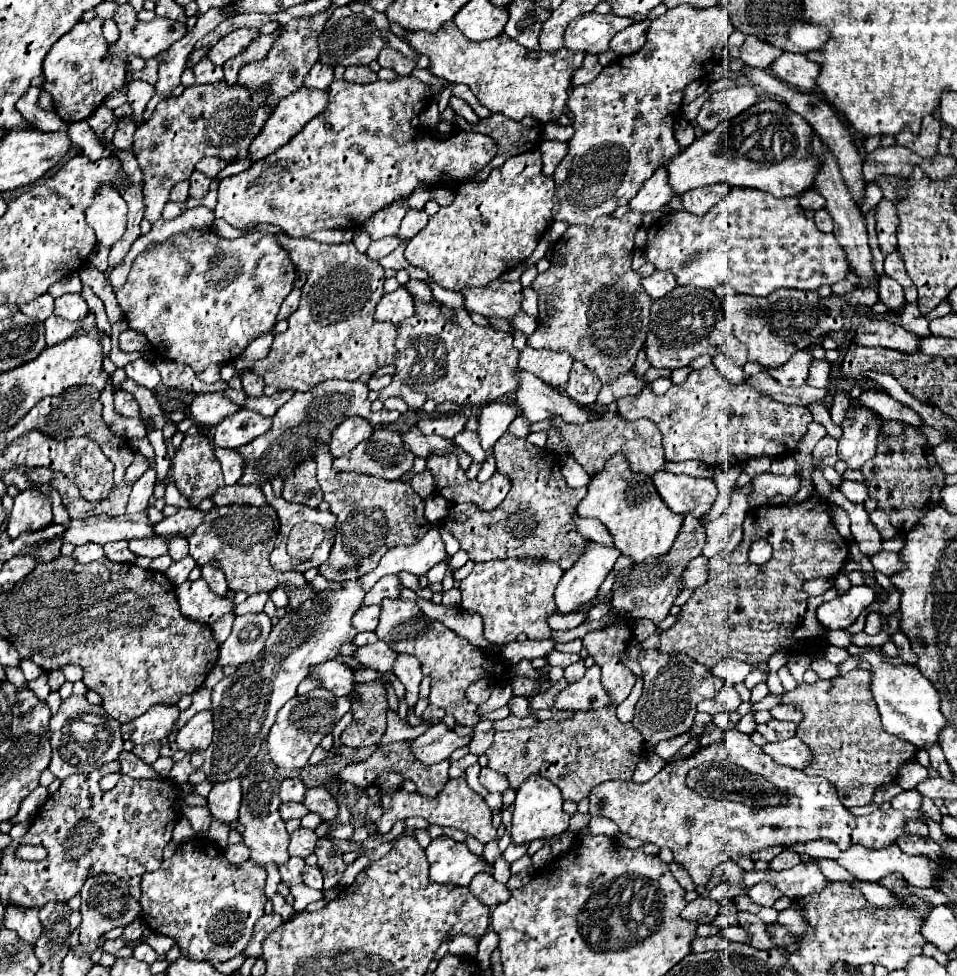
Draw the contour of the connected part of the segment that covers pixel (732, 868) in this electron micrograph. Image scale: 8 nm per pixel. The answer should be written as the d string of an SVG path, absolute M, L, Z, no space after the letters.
M724 861L724 863L720 863L718 865L718 869L714 869L714 873L712 873L712 879L708 881L708 889L712 889L712 887L716 887L716 883L722 883L722 881L730 881L734 887L740 887L740 881L742 881L742 875L744 875L746 871L744 869L740 869L734 861Z

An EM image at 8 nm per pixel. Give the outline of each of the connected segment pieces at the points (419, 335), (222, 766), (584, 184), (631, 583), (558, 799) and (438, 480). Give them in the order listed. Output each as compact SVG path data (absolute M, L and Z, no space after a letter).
M414 297L414 307L416 307L416 309L414 309L414 315L408 317L408 321L402 321L402 323L398 325L398 339L396 339L398 353L396 353L396 359L394 359L394 365L396 365L396 377L404 379L404 381L406 381L410 387L414 387L414 389L422 387L422 391L426 393L426 397L428 397L428 399L434 399L436 403L452 401L452 403L456 403L456 405L468 405L468 403L478 405L478 403L490 403L490 401L496 401L496 399L504 397L506 393L516 391L516 385L518 385L518 381L516 381L516 371L518 371L520 351L514 349L514 345L512 345L512 341L514 341L512 333L496 333L496 331L492 331L490 327L476 325L476 323L470 319L470 315L466 313L466 309L450 309L450 307L446 307L446 305L438 303L438 301L426 303L426 301L416 301L416 297Z
M428 531L426 539L418 541L416 545L392 547L380 559L380 565L374 571L346 583L342 581L342 587L338 591L324 589L318 591L314 599L304 601L298 609L286 607L284 617L278 619L278 623L270 631L270 637L266 639L264 653L260 653L256 661L242 665L242 669L238 667L236 677L224 677L212 689L212 713L216 731L212 745L206 751L202 751L204 763L200 771L206 773L206 777L212 783L240 777L248 763L260 751L264 737L276 721L276 713L284 707L286 701L290 701L296 695L298 685L306 679L310 669L324 661L338 659L340 645L354 641L358 631L352 627L352 617L362 607L364 593L372 589L372 585L388 573L408 571L420 577L444 559L446 551L440 533Z
M680 5L668 9L662 17L652 21L646 33L646 43L640 51L618 57L602 73L586 85L576 87L566 105L574 113L574 137L568 141L568 155L556 167L554 183L554 209L552 215L556 221L568 221L572 225L592 225L596 217L612 215L616 207L626 205L644 185L652 173L662 167L668 159L680 153L680 145L674 136L675 123L682 110L682 91L688 83L696 79L706 79L719 63L727 63L729 52L726 49L728 37L734 31L728 13L722 5L710 9L694 9L690 5Z
M686 515L672 549L664 553L664 557L652 557L652 561L632 563L630 567L618 571L616 581L612 585L612 607L616 611L630 613L636 619L652 619L654 625L658 627L658 623L668 617L678 593L684 589L682 573L686 565L702 553L704 545L706 545L706 533L700 527L700 521L692 515Z
M532 775L524 785L516 791L516 803L514 803L514 819L512 819L512 843L526 843L534 839L554 837L568 829L570 815L562 811L562 795L556 785L552 785L548 779L540 775Z
M452 453L426 457L426 469L432 471L432 475L434 475L434 487L436 487L436 493L438 493L440 497L444 497L444 499L450 501L450 503L474 503L474 505L480 507L482 511L492 511L492 509L496 509L496 507L504 501L504 497L508 495L508 491L510 491L510 487L512 487L510 479L508 479L504 473L500 473L500 471L496 471L496 473L494 473L488 481L484 481L484 483L480 483L480 481L476 481L476 479L468 479L468 477L466 477L466 471L460 467L460 463L456 461L456 457L452 457Z

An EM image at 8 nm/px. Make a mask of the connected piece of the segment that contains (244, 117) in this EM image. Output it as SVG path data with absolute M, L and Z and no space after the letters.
M222 83L186 87L180 97L168 97L158 103L150 121L134 133L132 151L144 175L146 219L156 223L168 201L170 189L190 179L196 163L204 157L220 157L226 161L246 159L252 139L260 133L272 109L266 105L266 91L248 91L242 85L228 87Z

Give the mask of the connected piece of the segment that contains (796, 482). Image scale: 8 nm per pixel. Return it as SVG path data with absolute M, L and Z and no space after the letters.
M762 473L752 479L752 493L750 493L750 507L764 505L772 495L788 495L794 497L800 489L800 479L796 475L772 475Z

